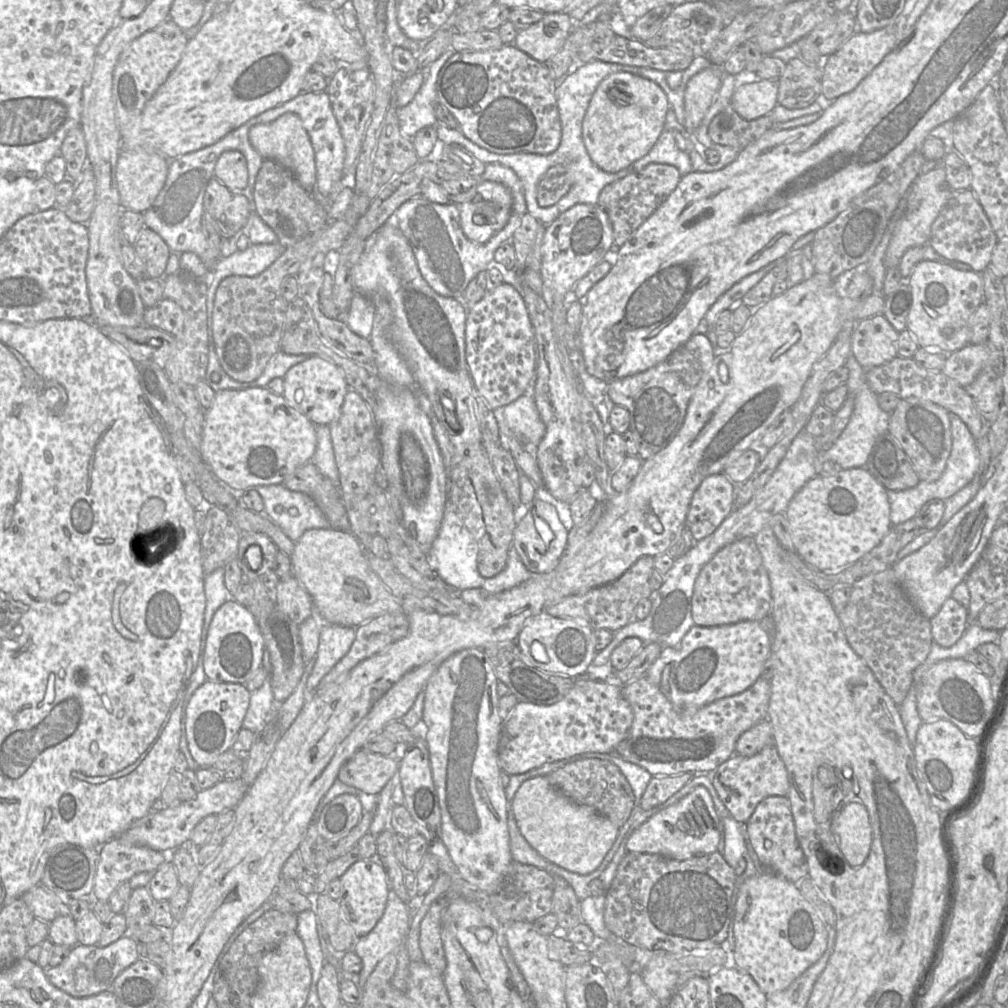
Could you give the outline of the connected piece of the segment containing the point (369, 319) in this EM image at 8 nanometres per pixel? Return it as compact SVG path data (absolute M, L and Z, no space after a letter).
M355 293L348 310L339 320L343 321L356 335L370 341L375 312L372 298Z

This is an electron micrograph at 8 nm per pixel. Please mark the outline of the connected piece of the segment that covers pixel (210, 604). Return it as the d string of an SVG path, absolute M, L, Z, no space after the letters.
M218 568L210 574L205 575L204 592L206 597L206 607L201 634L201 645L205 645L206 643L209 626L215 612L229 598L232 598L224 583L223 568Z

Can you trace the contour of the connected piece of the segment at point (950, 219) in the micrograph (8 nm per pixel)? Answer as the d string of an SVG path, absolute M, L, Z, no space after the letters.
M968 188L952 194L931 226L928 244L941 256L966 263L976 272L990 267L991 255L998 238L974 192Z

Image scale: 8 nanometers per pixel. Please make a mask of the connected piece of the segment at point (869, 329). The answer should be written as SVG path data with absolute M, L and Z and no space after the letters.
M883 314L860 320L851 335L852 356L864 369L889 363L897 357L898 337Z

